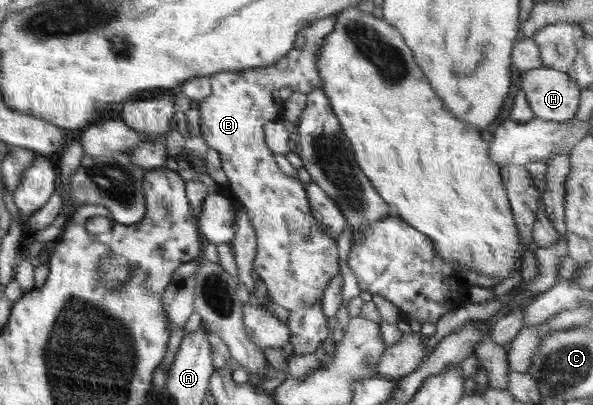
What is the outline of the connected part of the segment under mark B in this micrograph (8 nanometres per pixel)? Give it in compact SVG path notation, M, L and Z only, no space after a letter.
M336 16L320 19L310 27L298 31L294 45L290 51L274 65L266 67L249 67L240 71L220 71L209 76L211 94L199 101L200 135L205 139L210 149L216 149L222 160L222 169L229 181L229 187L234 191L237 199L246 205L248 219L257 235L256 257L253 269L267 287L271 301L288 309L287 326L290 330L289 341L293 353L306 355L314 353L317 347L325 340L331 339L336 334L328 328L328 317L322 313L321 299L325 287L340 272L338 264L338 251L336 238L322 233L322 228L311 214L309 199L305 185L299 179L294 179L284 174L274 160L274 153L266 145L264 130L265 125L277 120L277 113L283 109L283 102L278 101L274 93L281 87L290 87L292 91L309 94L321 87L317 70L317 57L323 44L325 35L334 31Z

